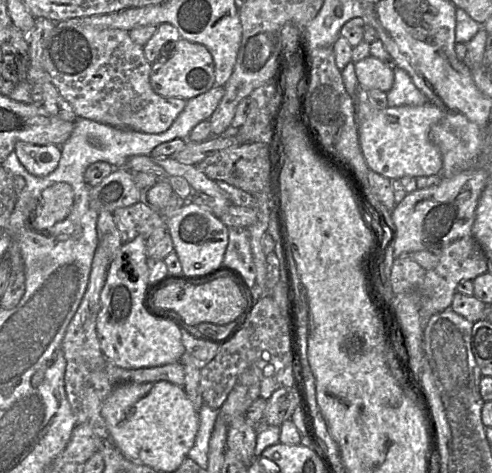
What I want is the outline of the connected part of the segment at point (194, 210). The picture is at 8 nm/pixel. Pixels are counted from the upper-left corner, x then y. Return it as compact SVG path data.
M186 203L178 212L165 219L166 226L172 237L174 251L182 266L185 278L209 274L223 266L229 228L210 211L194 203Z

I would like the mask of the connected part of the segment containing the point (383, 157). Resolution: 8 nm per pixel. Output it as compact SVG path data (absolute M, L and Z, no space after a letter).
M362 87L358 89L357 125L362 154L369 169L390 180L399 180L407 176L418 178L440 174L442 156L437 146L429 139L429 132L431 126L443 117L444 111L430 102L421 106L405 105L376 110L370 105L367 92Z

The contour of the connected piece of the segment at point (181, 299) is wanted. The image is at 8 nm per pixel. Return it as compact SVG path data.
M222 277L201 285L169 284L156 293L153 304L159 311L174 312L186 326L198 327L201 323L232 325L245 308L245 296L231 278Z

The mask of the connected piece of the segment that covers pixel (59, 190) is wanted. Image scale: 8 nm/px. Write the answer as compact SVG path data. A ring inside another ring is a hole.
M56 183L42 192L41 204L35 209L33 228L40 232L65 219L71 211L74 193L67 183Z

